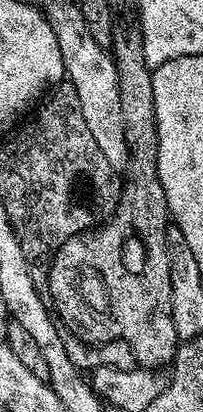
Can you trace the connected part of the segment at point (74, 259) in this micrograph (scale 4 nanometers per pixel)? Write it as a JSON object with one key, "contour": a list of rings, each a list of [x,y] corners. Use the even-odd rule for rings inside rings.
{"contour":[[[131,20],[131,22],[125,23],[124,26],[123,23],[115,25],[113,28],[113,44],[109,53],[115,60],[117,84],[121,92],[121,121],[125,123],[125,144],[129,148],[127,169],[125,171],[125,177],[128,178],[128,182],[124,184],[123,190],[120,189],[118,191],[119,207],[115,209],[114,213],[111,214],[110,218],[103,225],[84,234],[78,234],[75,238],[67,237],[65,244],[55,251],[49,263],[45,290],[49,295],[50,305],[53,307],[58,321],[64,327],[66,327],[65,325],[88,326],[89,329],[96,330],[99,334],[107,334],[103,336],[106,336],[108,339],[122,340],[125,344],[129,344],[129,348],[135,357],[136,367],[144,370],[157,370],[170,367],[174,363],[175,353],[179,350],[181,340],[177,336],[177,328],[173,328],[173,284],[169,284],[169,256],[167,255],[167,228],[169,225],[167,201],[165,200],[165,188],[161,188],[161,180],[157,176],[157,148],[159,147],[159,141],[157,140],[157,120],[155,119],[155,109],[153,108],[153,68],[149,64],[145,64],[145,48],[143,47],[143,37],[141,36],[141,28],[138,21]]]}

